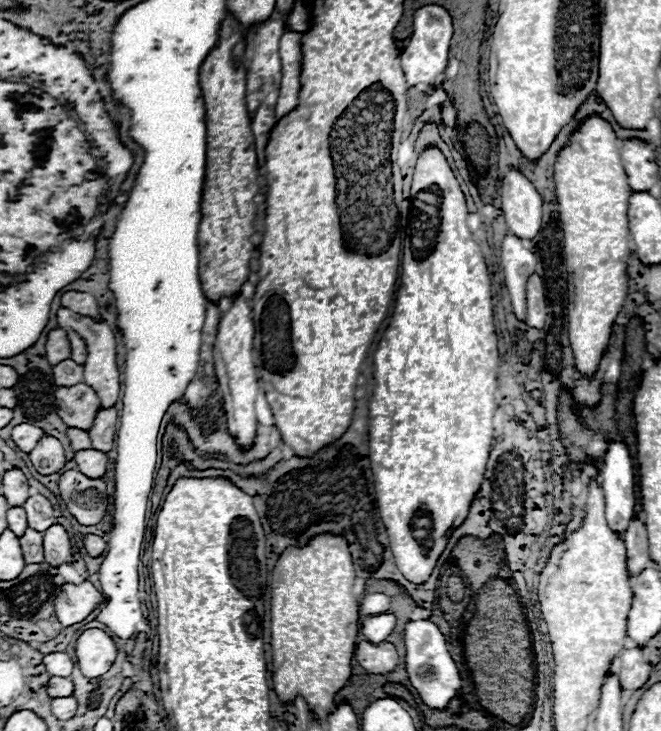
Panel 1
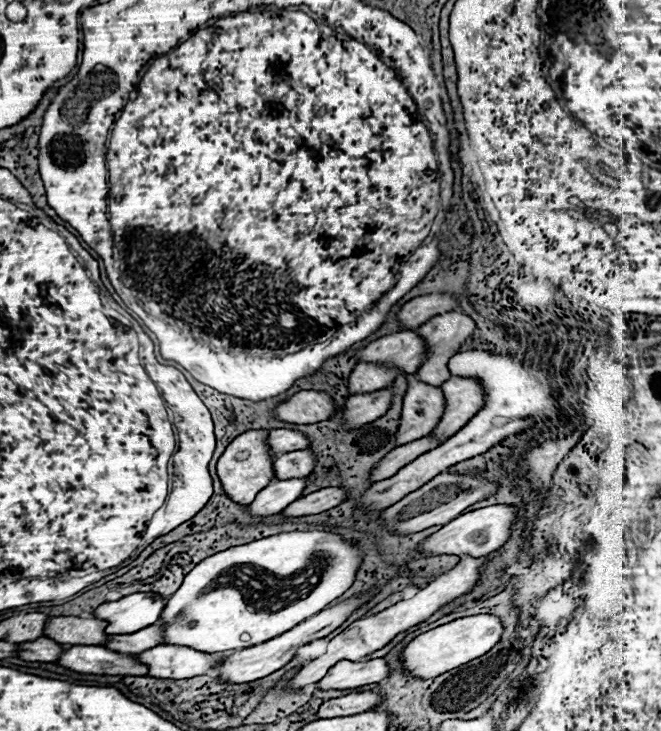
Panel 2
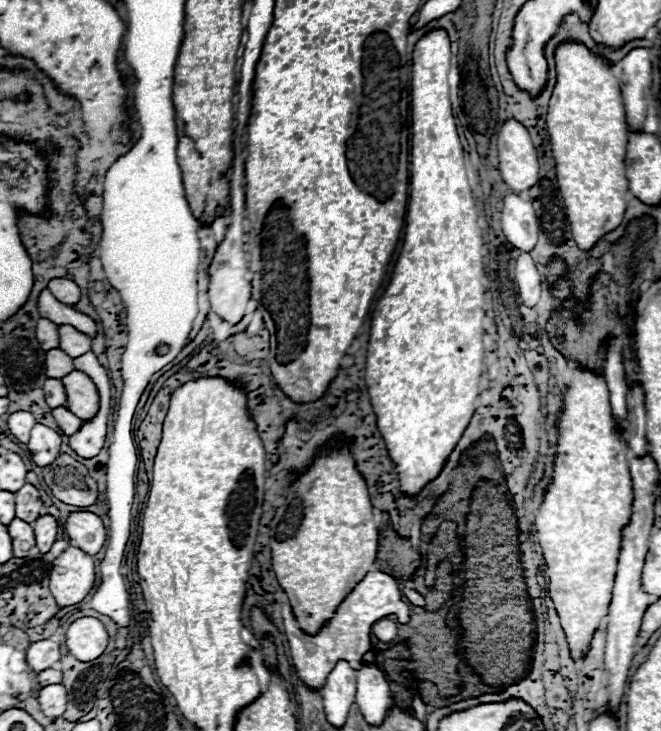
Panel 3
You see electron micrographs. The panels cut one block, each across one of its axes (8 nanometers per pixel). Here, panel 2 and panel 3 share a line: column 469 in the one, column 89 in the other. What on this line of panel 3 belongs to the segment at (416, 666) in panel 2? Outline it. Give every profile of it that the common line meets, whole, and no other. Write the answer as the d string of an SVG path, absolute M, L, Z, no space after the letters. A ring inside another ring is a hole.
M92 616L78 618L66 632L66 646L80 662L92 662L104 654L108 646L108 632L104 624Z

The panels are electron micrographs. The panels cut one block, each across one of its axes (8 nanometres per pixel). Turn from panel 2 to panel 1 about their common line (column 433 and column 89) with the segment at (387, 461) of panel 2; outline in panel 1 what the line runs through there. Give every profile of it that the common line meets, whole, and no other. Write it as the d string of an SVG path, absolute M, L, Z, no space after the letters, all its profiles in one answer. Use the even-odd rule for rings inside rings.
M68 428L68 438L72 444L72 450L88 450L92 448L92 440L88 436L86 430L76 430L76 428Z

